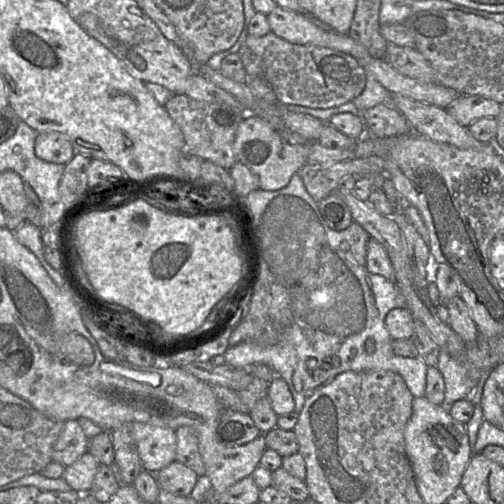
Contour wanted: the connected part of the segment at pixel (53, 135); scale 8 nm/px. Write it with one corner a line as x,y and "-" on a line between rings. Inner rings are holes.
40,132
35,140
35,154
49,163
66,165
75,155
69,137
61,132

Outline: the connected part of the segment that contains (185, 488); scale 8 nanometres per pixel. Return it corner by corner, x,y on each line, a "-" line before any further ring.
175,460
158,471
156,481
161,490
177,496
189,496
198,477
192,469

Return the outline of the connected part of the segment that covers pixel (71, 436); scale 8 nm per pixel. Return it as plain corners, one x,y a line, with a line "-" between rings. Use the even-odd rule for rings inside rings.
78,420
64,422
63,429
53,445
52,461
64,467
72,465
88,449
89,439
84,434

